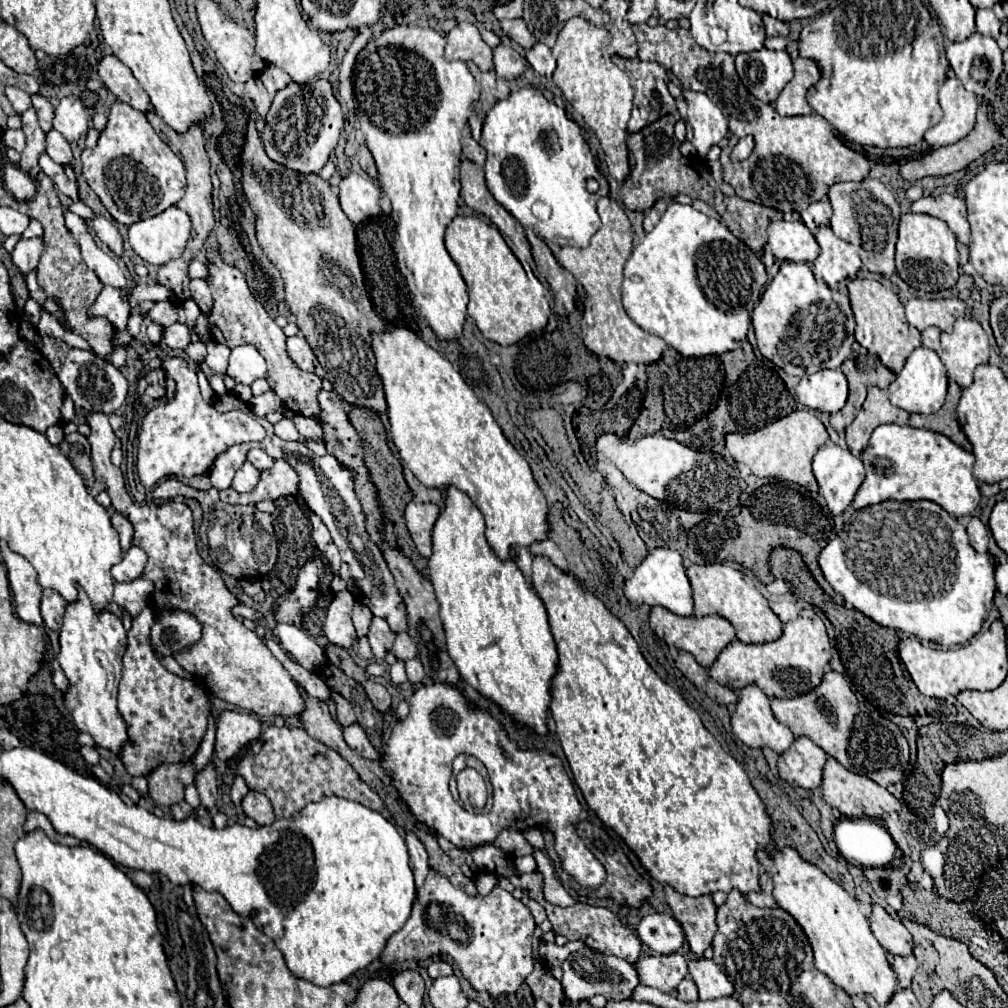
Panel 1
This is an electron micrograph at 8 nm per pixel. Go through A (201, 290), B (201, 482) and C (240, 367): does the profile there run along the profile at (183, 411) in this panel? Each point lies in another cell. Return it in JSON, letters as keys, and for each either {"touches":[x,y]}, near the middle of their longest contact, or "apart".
{"A":"apart","B":{"touches":[193,475]},"C":"apart"}

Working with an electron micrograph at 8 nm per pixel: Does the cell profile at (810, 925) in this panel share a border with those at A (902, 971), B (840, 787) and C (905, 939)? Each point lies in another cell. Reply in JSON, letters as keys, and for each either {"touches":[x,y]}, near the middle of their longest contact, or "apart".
{"A":{"touches":[892,969]},"B":"apart","C":{"touches":[875,936]}}

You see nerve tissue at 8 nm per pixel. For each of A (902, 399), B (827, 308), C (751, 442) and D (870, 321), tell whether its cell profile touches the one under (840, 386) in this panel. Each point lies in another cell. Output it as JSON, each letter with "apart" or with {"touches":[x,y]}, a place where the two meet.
{"A":"apart","B":{"touches":[819,370]},"C":{"touches":[807,408]},"D":"apart"}

